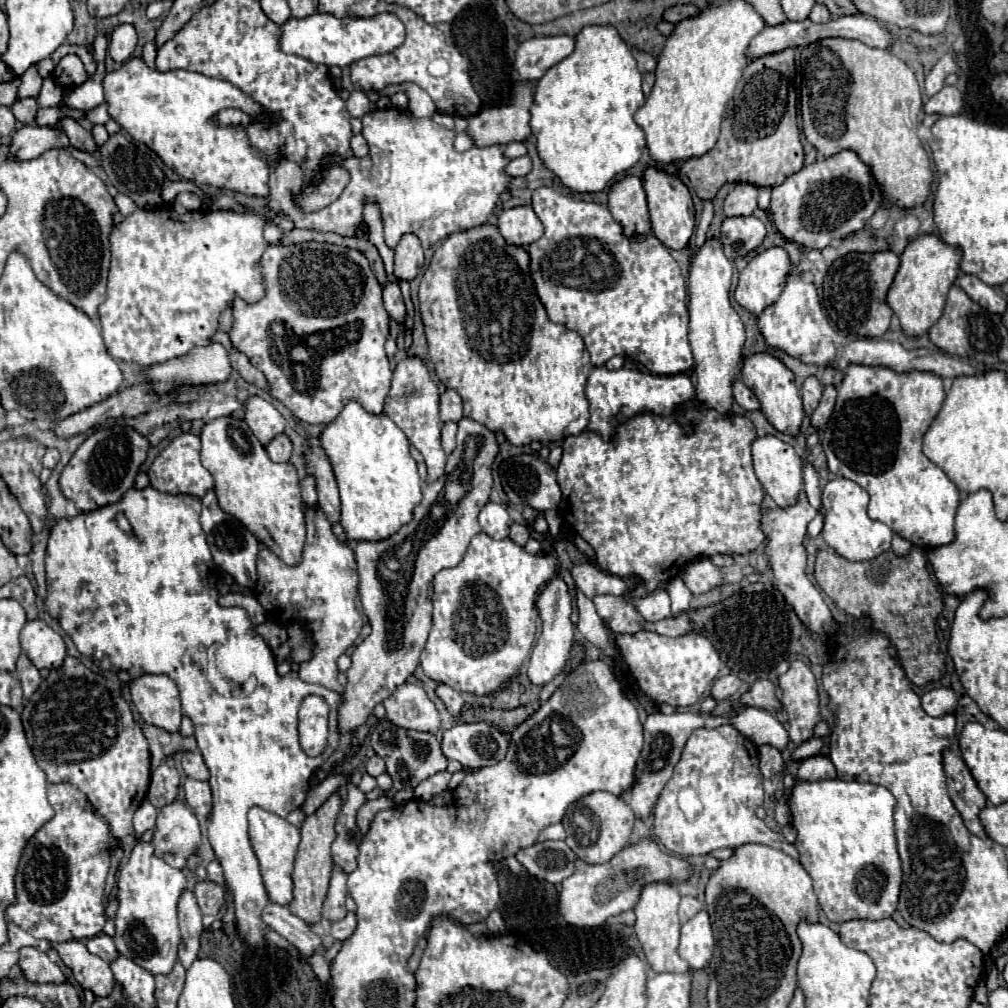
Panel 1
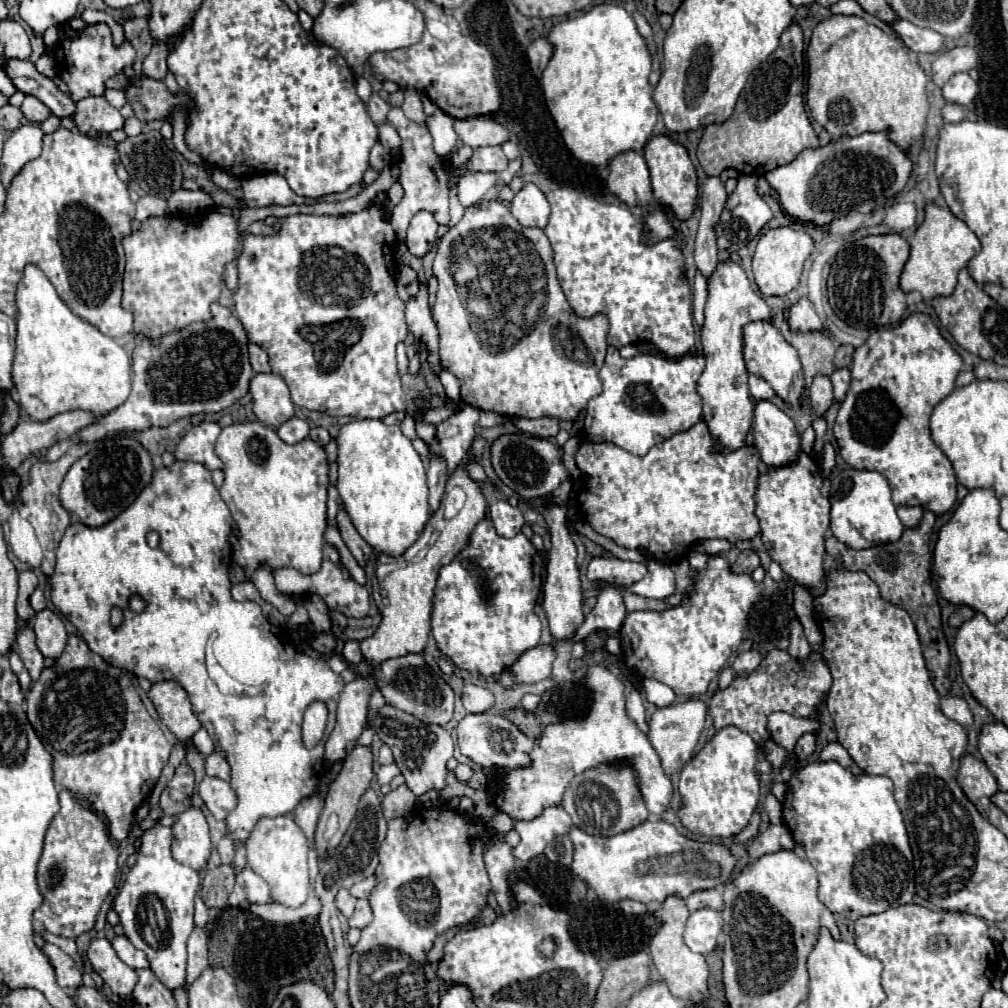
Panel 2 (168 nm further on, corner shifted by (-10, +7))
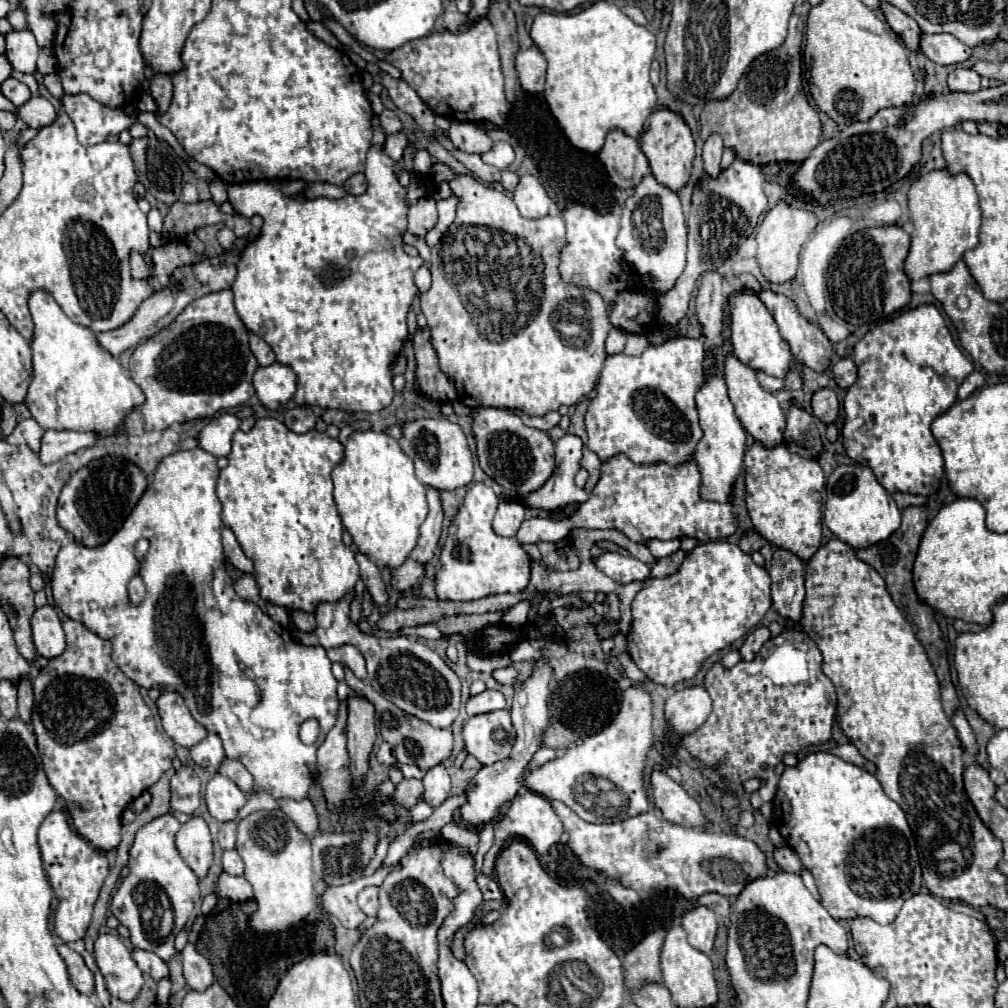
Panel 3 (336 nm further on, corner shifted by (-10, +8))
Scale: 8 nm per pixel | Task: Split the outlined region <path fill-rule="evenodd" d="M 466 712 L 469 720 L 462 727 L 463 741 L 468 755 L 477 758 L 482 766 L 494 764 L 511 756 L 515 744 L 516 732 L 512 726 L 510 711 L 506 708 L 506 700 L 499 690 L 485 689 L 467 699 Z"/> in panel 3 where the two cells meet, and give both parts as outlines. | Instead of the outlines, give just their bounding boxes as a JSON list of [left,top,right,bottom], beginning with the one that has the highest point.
[[466,689,506,716],[462,708,516,766]]

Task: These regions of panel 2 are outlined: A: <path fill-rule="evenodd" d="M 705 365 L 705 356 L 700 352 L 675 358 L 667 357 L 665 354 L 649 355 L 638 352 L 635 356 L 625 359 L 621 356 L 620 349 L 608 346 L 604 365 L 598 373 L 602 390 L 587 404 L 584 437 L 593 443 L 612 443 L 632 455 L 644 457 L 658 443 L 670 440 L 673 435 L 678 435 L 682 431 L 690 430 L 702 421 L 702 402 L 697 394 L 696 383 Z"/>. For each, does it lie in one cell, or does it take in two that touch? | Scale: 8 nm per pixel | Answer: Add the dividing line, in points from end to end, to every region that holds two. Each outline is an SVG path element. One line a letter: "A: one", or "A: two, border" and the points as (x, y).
A: one

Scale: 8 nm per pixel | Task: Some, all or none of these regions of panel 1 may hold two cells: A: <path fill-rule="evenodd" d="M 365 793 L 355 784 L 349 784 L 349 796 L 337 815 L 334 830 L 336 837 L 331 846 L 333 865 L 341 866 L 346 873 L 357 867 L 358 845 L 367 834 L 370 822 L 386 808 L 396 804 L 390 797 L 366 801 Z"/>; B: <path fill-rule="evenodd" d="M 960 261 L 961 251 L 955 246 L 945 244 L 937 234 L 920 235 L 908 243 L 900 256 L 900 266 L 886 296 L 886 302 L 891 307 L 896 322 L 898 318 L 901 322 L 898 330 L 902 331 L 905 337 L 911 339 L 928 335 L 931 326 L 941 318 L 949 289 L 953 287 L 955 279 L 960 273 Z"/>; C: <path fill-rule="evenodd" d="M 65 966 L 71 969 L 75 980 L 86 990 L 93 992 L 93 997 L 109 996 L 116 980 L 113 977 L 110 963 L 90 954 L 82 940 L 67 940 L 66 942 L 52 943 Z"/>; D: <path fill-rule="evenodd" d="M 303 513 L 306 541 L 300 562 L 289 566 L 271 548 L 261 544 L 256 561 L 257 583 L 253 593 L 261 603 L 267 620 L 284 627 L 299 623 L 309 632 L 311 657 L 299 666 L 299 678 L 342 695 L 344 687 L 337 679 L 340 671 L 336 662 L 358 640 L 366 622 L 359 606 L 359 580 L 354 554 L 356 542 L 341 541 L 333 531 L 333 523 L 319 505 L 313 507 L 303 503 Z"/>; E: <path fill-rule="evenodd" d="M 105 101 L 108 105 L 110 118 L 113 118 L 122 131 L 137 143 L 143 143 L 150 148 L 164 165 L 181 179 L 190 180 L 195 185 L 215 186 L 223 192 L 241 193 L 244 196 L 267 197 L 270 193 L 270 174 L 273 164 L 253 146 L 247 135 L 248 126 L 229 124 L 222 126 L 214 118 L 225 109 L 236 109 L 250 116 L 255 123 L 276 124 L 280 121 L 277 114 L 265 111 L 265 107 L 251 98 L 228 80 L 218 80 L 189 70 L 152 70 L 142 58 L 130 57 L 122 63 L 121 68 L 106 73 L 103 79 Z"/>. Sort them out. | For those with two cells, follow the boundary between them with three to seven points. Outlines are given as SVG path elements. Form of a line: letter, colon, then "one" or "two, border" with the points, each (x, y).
A: two, border (365, 800), (355, 814), (356, 827), (362, 834)
B: one
C: one
D: one
E: one

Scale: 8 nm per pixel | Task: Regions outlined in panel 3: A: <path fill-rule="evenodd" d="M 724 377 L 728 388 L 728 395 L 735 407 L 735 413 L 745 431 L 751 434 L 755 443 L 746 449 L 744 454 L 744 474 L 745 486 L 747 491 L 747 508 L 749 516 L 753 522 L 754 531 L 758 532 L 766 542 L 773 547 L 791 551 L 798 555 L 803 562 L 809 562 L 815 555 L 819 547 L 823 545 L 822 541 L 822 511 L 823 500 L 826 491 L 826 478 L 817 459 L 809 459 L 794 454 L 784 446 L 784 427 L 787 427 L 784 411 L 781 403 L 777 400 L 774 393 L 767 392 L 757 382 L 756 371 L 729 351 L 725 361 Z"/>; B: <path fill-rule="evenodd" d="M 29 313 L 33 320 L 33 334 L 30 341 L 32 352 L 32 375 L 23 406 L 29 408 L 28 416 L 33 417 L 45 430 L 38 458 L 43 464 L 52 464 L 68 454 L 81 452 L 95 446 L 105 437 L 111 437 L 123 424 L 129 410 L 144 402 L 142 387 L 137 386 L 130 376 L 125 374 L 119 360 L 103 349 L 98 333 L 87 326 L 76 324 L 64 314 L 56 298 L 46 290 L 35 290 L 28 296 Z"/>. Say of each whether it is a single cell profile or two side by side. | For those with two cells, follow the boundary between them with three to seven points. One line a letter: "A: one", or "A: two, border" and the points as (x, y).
A: two, border (755, 443), (760, 442), (768, 447), (780, 443), (783, 444)
B: two, border (45, 431), (47, 429), (91, 430), (104, 437)

